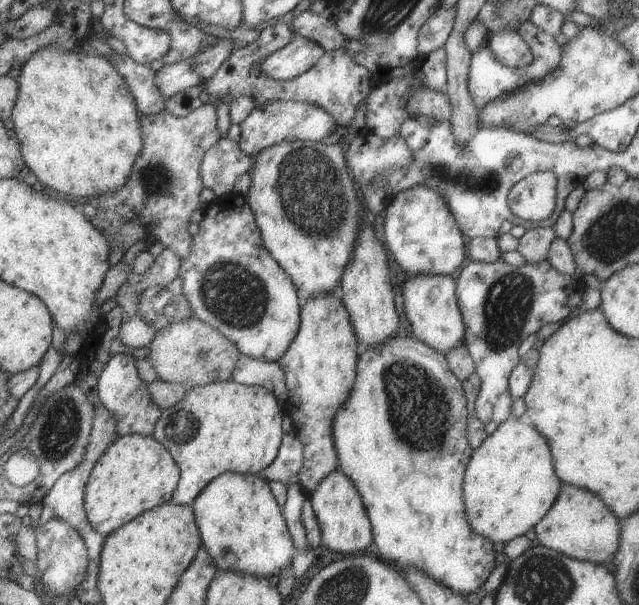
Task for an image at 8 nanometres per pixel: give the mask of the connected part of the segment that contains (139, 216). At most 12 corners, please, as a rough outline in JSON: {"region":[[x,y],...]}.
{"region":[[216,103],[139,116],[127,183],[92,224],[113,248],[144,236],[186,258]]}

